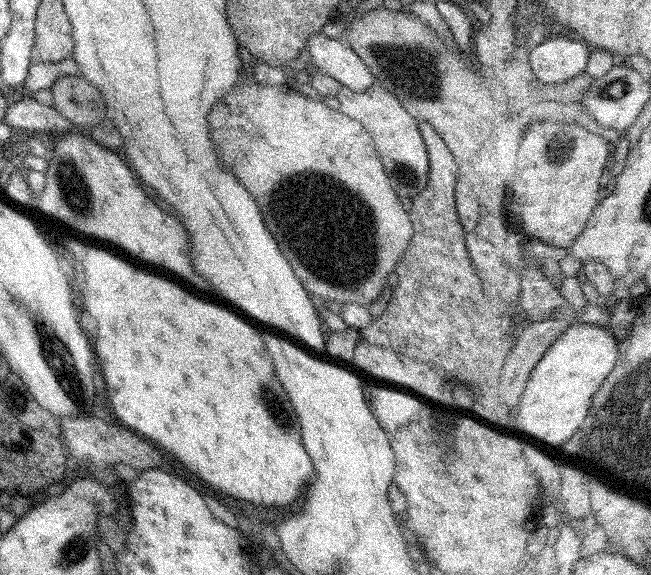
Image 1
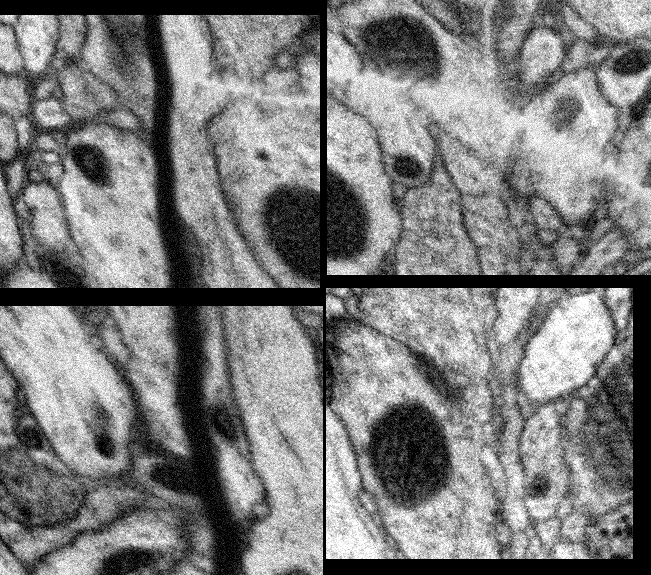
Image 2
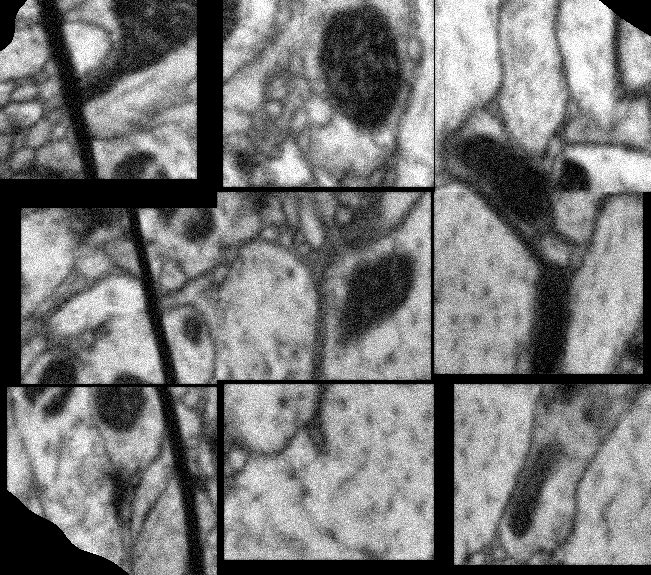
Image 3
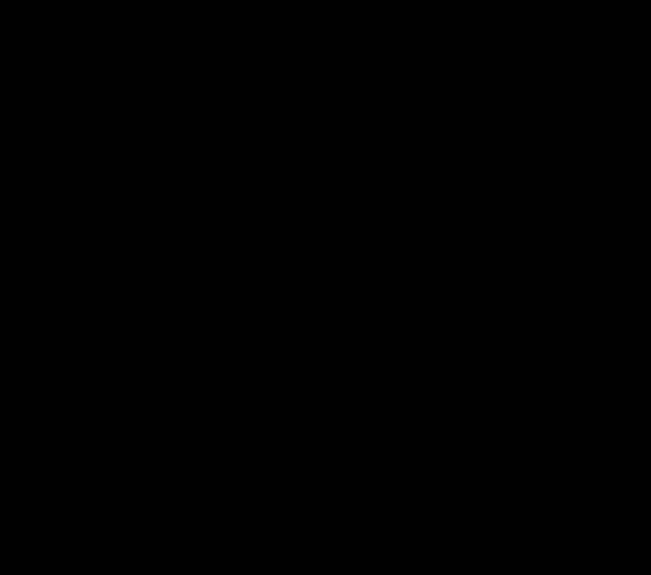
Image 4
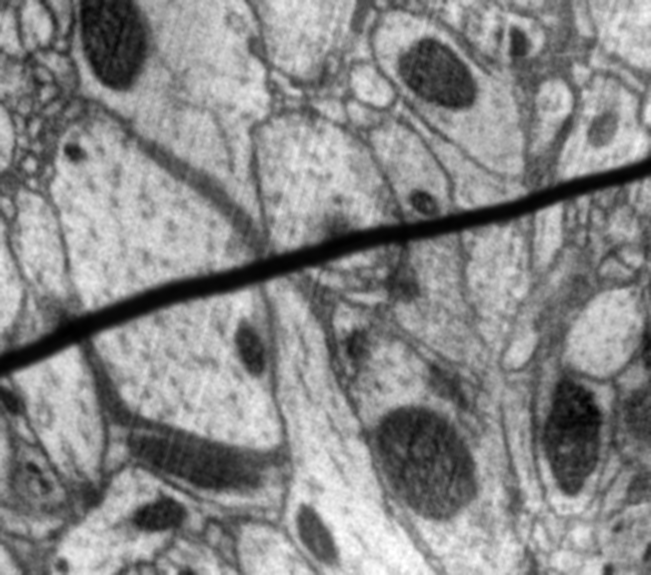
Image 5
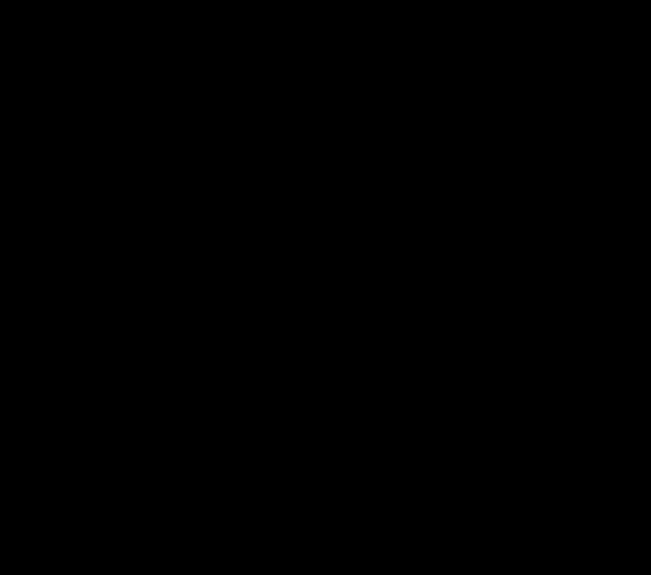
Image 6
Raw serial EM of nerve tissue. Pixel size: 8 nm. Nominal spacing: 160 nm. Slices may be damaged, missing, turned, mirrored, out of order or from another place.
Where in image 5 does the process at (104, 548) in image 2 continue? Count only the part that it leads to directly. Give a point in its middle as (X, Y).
(136, 515)

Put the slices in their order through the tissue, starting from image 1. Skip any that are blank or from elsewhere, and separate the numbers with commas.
1, 2, 5, 3

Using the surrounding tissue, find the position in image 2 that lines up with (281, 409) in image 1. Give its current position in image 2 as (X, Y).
(240, 450)

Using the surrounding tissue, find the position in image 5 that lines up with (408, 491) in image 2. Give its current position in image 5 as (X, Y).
(431, 490)

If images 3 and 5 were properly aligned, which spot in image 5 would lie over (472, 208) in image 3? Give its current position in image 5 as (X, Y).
(233, 422)

